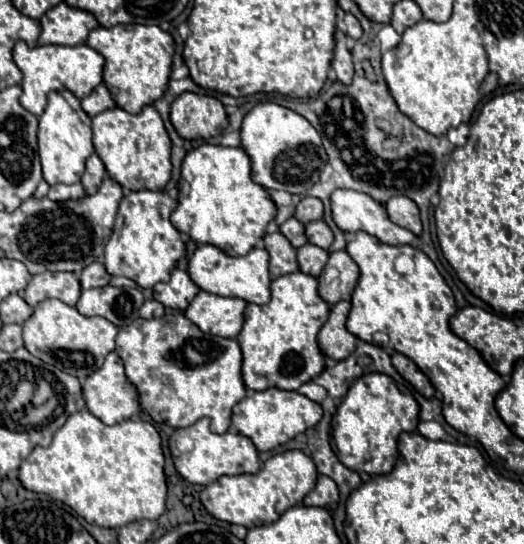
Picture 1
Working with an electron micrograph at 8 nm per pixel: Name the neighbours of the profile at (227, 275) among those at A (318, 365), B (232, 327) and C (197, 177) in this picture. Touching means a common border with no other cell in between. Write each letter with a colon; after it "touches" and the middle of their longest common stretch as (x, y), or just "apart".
A: touches (270, 296)
B: touches (225, 296)
C: touches (227, 252)

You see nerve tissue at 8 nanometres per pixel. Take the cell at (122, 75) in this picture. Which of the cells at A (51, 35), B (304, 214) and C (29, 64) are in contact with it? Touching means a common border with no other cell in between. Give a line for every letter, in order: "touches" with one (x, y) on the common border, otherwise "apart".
A: touches (90, 32)
B: apart
C: touches (102, 56)

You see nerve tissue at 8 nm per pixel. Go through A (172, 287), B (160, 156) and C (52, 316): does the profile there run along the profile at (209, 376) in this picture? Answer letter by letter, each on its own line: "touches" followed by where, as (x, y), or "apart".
A: touches (175, 310)
B: apart
C: touches (115, 339)

